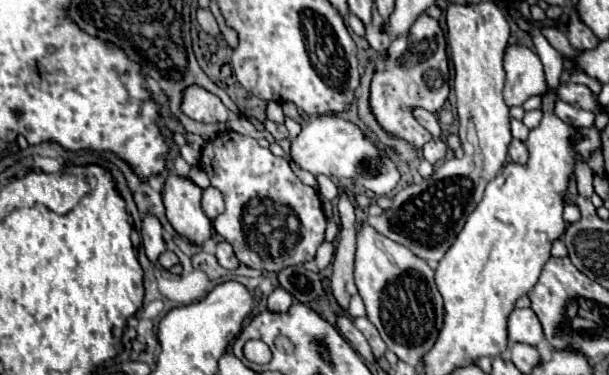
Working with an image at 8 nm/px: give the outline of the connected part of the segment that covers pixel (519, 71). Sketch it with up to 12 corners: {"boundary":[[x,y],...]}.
{"boundary":[[510,44],[504,52],[504,102],[522,106],[546,92],[534,50]]}

